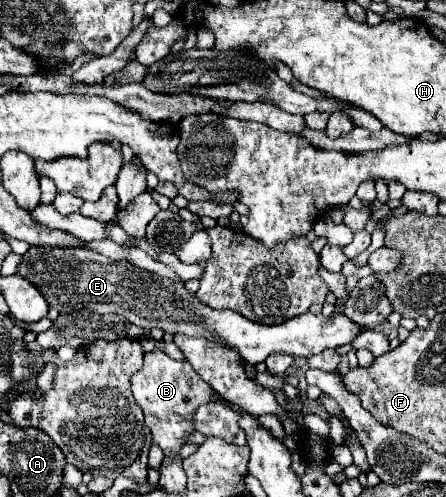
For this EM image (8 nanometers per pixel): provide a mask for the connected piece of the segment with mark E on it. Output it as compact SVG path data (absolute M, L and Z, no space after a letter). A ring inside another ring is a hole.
M31 246L29 252L21 256L17 276L29 280L43 294L47 304L59 314L71 314L79 310L89 310L95 314L115 312L125 316L129 322L135 322L143 330L161 328L173 336L201 336L209 342L221 342L231 350L237 350L241 360L251 366L277 352L289 356L313 356L327 348L349 344L355 338L355 332L359 332L359 326L345 314L333 314L325 318L323 314L315 316L307 312L281 324L255 324L239 316L239 312L207 308L207 304L197 300L183 282L161 278L147 270L135 268L125 260L111 260L85 248Z

